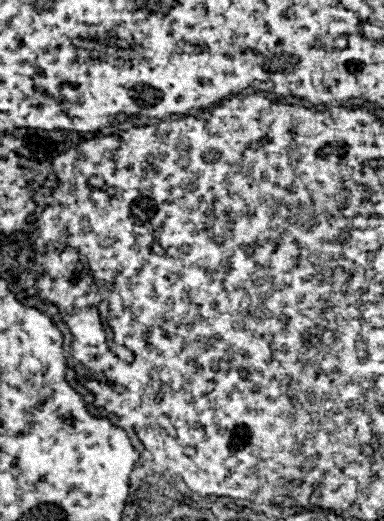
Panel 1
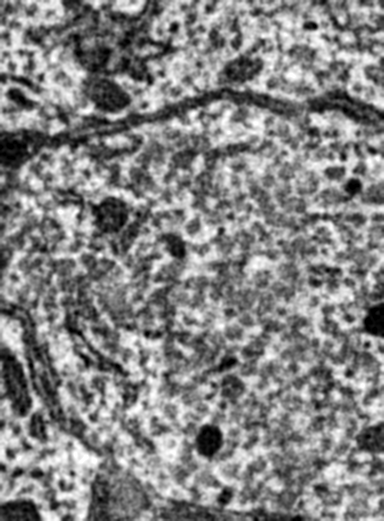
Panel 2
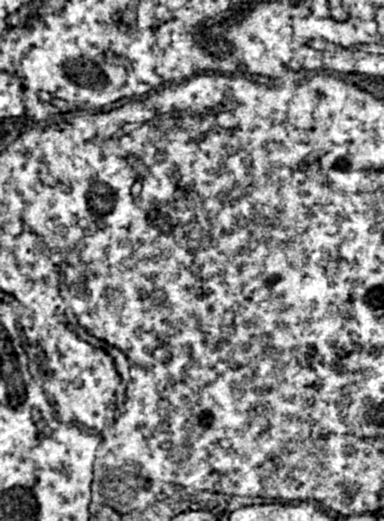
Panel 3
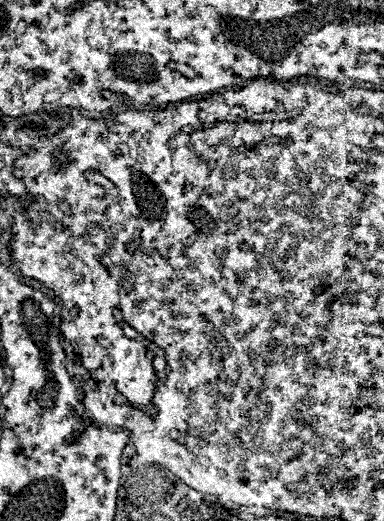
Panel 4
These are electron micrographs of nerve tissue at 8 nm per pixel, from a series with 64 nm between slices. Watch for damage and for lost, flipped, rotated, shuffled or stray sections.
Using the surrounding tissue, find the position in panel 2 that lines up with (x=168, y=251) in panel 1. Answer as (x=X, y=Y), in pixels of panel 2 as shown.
(x=137, y=256)

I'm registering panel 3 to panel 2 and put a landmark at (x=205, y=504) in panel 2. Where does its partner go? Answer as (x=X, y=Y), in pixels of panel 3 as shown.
(x=202, y=485)

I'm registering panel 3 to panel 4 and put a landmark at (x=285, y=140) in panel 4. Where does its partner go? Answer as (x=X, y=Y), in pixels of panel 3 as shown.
(x=232, y=130)

